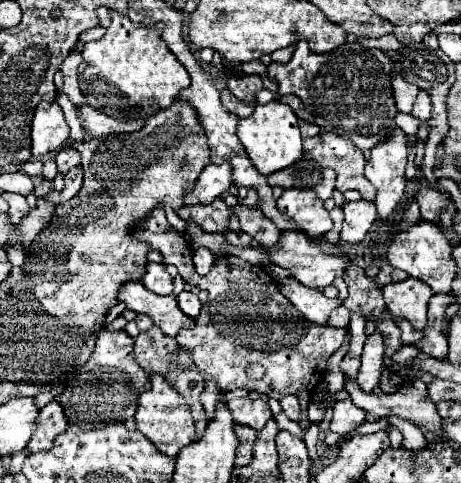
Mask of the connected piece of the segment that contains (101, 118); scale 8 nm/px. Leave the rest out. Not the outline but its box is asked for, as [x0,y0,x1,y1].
[81,106,143,138]

